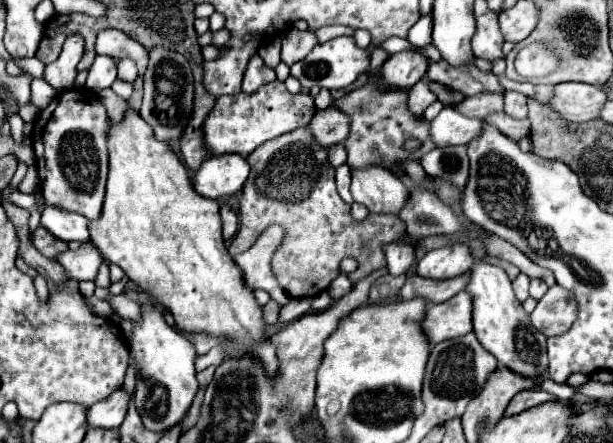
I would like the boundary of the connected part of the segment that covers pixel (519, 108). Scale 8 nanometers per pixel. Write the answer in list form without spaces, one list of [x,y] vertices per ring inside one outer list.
[[[505,91],[505,113],[515,119],[527,117],[527,95],[517,91]]]

